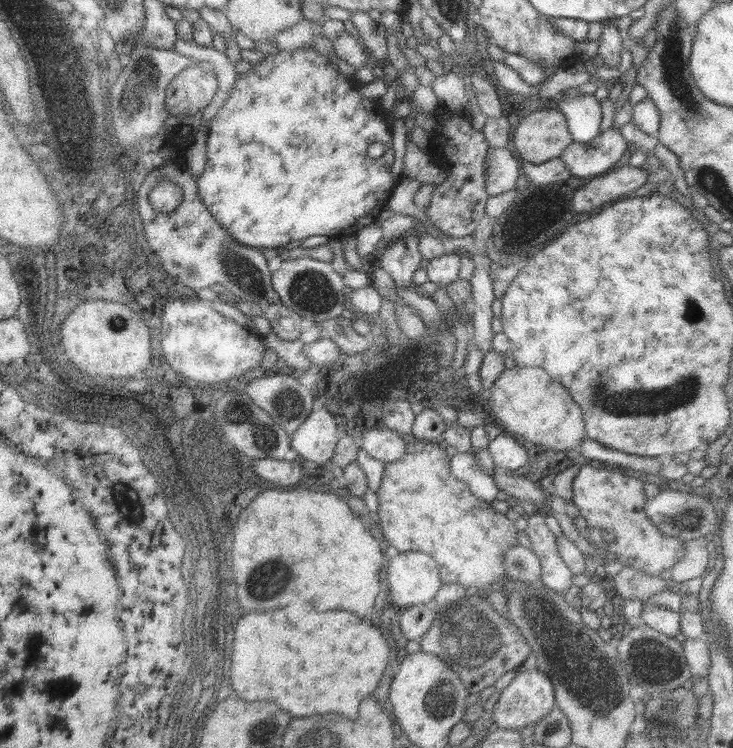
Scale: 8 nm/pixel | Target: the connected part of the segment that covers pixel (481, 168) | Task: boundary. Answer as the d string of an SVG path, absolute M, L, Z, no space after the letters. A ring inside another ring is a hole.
M443 109L435 112L439 118L439 130L432 136L426 154L443 168L446 178L436 184L430 203L424 210L428 221L438 228L438 232L452 238L462 238L472 235L485 215L489 198L485 188L485 159L490 146L481 132L471 126L470 117L464 113Z

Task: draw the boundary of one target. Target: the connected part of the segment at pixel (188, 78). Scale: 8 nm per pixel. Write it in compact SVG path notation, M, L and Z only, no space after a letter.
M192 63L166 87L166 110L170 115L203 112L216 91L218 80L210 65Z

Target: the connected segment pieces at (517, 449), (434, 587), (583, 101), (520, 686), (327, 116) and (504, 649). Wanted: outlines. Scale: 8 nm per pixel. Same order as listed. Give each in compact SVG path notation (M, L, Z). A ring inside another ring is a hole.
M507 433L496 436L488 443L487 449L494 460L496 469L515 471L529 460L527 447Z
M403 552L389 558L386 582L390 602L403 608L433 601L442 586L438 564L423 552Z
M574 91L571 98L557 99L558 110L566 116L565 120L573 141L586 144L599 136L602 121L602 107L594 95Z
M537 668L519 671L516 677L500 692L491 715L493 726L499 729L522 731L528 724L536 724L546 713L550 713L556 707L552 682Z
M312 46L310 47L302 47L298 50L287 51L279 49L277 54L271 54L266 57L261 62L256 64L252 64L250 71L245 73L244 75L239 75L236 77L236 83L234 83L234 87L232 87L232 91L230 91L230 95L228 95L228 99L224 101L224 105L220 106L220 109L216 111L216 115L212 117L209 121L209 131L207 134L207 143L206 143L206 155L207 161L204 170L201 172L200 176L197 177L197 196L202 200L202 204L206 204L208 206L208 212L216 218L216 222L222 226L222 228L226 228L226 232L236 240L236 242L240 242L240 244L244 244L244 246L250 246L250 248L276 248L282 247L288 244L288 242L294 242L294 240L304 240L312 235L320 235L320 236L328 236L330 238L344 238L347 236L352 236L356 234L360 229L365 226L374 224L377 222L377 218L379 214L384 211L385 204L390 196L392 195L393 189L395 188L394 179L392 178L392 164L395 160L395 152L392 149L392 130L390 124L392 124L392 120L389 119L390 112L387 108L384 108L379 99L368 99L362 93L360 93L360 88L362 84L357 82L353 77L346 78L346 76L342 75L338 71L338 67L336 64L332 63L330 58L321 55L318 51L315 51ZM374 142L382 142L384 146L386 146L386 152L384 152L384 156L380 156L378 160L372 160L372 158L368 158L366 156L366 148L370 146L370 144L374 144Z
M481 593L468 594L458 603L438 611L430 629L420 640L420 646L422 651L440 657L445 664L451 666L460 676L462 684L466 686L470 694L474 692L480 693L485 688L492 687L502 675L512 671L514 668L520 668L532 652L516 626L502 618Z

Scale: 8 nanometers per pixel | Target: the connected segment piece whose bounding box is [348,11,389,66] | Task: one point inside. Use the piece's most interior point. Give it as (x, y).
(369, 32)

